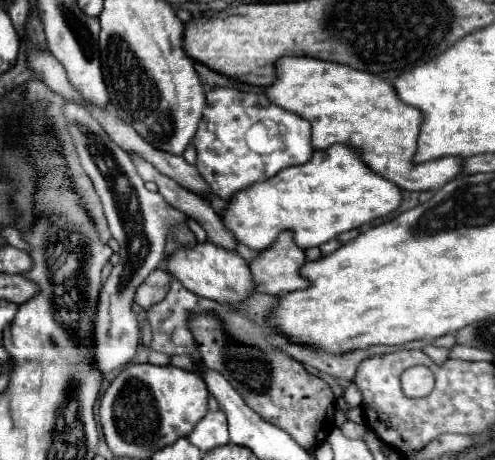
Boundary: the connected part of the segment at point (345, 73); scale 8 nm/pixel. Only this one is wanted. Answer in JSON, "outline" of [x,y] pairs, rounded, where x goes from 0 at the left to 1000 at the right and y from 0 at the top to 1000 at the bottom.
{"outline":[[[620,122],[568,126],[556,143],[564,157],[560,174],[535,196],[535,204],[552,226],[628,265],[628,317],[636,326],[657,326],[681,309],[701,313],[725,326],[725,343],[758,378],[826,417],[879,413],[923,387],[931,374],[935,348],[915,339],[855,357],[830,352],[842,326],[851,243],[814,226],[782,174],[745,157]]]}

